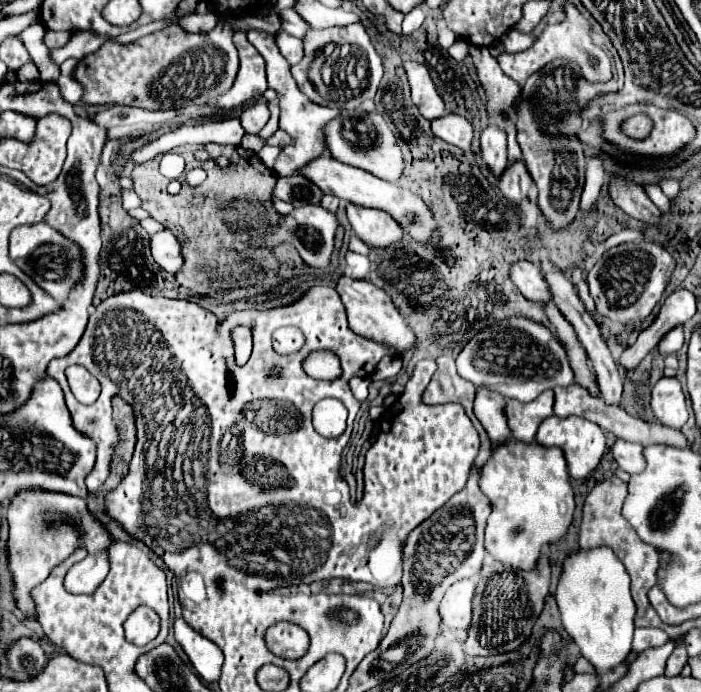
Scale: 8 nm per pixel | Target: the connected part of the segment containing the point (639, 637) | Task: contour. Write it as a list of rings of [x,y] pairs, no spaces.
[[[636,629],[634,631],[634,651],[642,653],[648,647],[660,647],[668,643],[668,633],[660,629]]]

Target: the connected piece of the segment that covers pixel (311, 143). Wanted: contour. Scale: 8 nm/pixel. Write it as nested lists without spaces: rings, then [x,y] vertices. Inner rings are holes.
[[[248,31],[248,41],[260,51],[260,55],[266,61],[268,85],[278,91],[278,99],[280,99],[280,129],[284,129],[292,137],[292,142],[282,149],[280,157],[277,158],[274,164],[274,171],[280,177],[288,177],[288,175],[296,173],[298,169],[302,169],[304,165],[308,165],[310,161],[314,161],[314,159],[328,153],[326,143],[324,143],[324,127],[340,115],[340,109],[320,107],[320,105],[312,103],[306,95],[300,93],[300,89],[296,87],[296,83],[290,75],[290,63],[282,57],[274,35],[268,35],[264,31]]]

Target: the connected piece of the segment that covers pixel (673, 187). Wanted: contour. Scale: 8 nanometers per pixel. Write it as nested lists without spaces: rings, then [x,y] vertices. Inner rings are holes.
[[[663,178],[660,186],[670,201],[673,201],[680,191],[678,180],[675,178]]]

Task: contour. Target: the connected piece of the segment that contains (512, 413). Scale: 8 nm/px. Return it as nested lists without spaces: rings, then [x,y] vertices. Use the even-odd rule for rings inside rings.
[[[544,391],[538,399],[534,399],[532,403],[520,403],[510,399],[506,403],[506,417],[508,417],[508,425],[512,429],[512,437],[524,443],[532,443],[534,435],[538,431],[538,425],[554,415],[554,393],[552,391]]]

